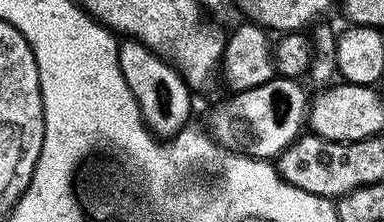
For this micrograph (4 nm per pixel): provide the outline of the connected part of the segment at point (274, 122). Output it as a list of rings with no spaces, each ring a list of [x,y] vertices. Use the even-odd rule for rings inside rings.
[[[273,76],[262,86],[229,95],[229,100],[218,105],[208,120],[216,144],[254,159],[271,161],[279,156],[307,125],[310,94],[300,83],[295,77]]]

